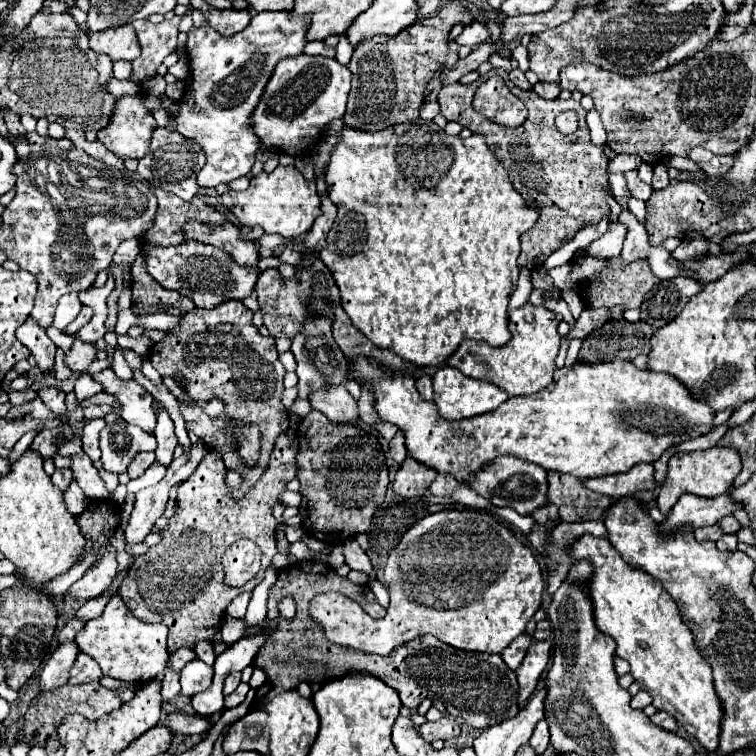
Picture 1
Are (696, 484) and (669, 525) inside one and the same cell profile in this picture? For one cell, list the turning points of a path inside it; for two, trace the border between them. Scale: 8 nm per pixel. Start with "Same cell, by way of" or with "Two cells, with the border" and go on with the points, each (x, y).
Two cells, with the border (667, 515), (675, 507), (675, 504), (683, 494), (691, 493), (695, 496), (712, 498), (720, 496), (723, 492), (730, 491)

